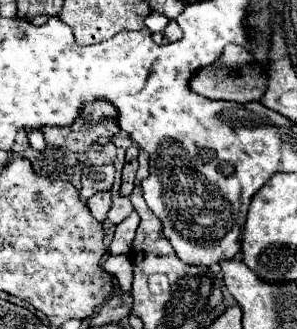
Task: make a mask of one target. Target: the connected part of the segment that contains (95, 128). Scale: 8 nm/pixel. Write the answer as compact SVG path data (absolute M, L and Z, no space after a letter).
M90 103L74 127L44 127L42 133L48 145L84 153L96 143L96 139L118 133L118 127L114 127L114 107L110 107L110 103Z

